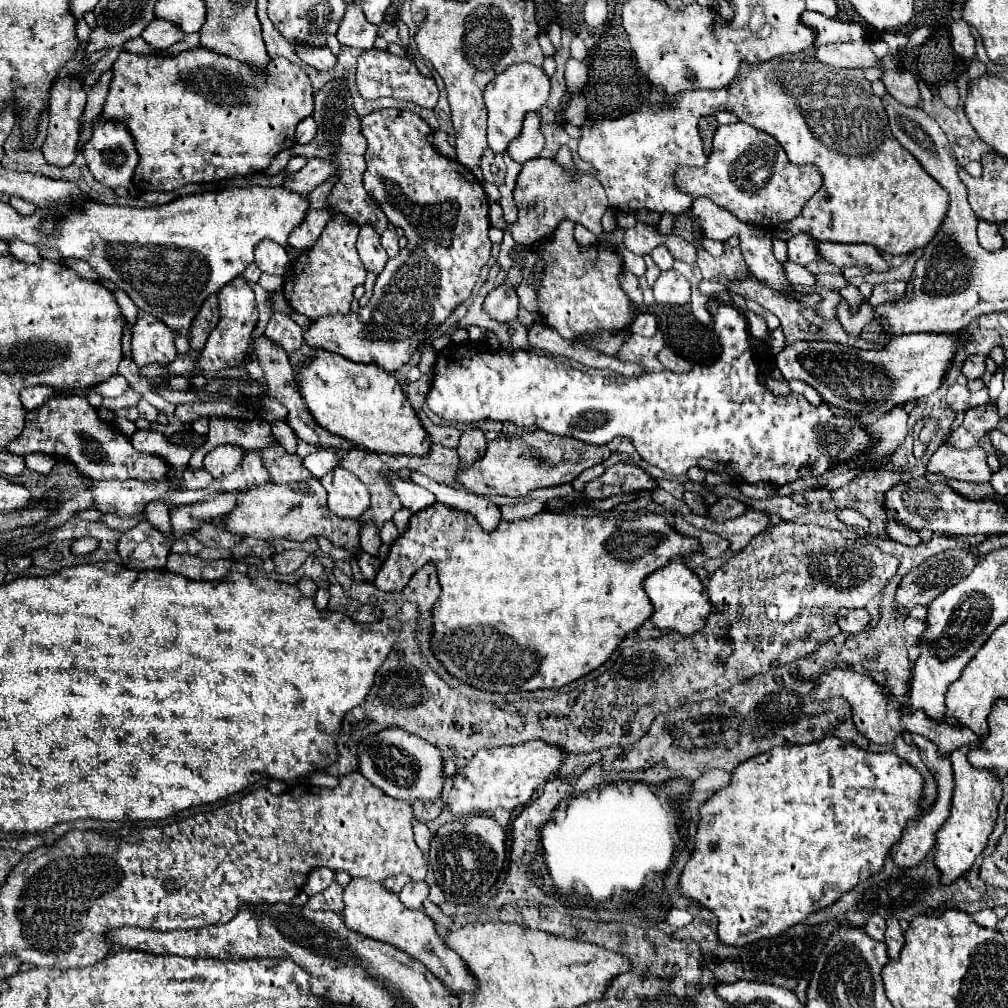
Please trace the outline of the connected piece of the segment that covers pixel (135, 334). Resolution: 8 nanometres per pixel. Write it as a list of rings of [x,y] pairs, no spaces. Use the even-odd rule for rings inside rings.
[[[140,312],[132,328],[132,356],[138,366],[168,364],[176,358],[174,332],[148,312]]]

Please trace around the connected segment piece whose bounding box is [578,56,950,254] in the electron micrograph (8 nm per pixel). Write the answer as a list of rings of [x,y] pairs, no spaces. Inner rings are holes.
[[[782,56],[764,62],[764,64],[740,64],[738,74],[734,80],[722,90],[692,90],[674,96],[672,102],[664,104],[644,104],[636,112],[626,114],[616,120],[598,120],[586,122],[582,126],[582,138],[578,142],[578,154],[584,162],[588,162],[596,170],[596,178],[606,190],[610,208],[616,212],[634,212],[640,208],[656,210],[656,212],[670,212],[682,214],[692,208],[692,196],[676,190],[674,172],[680,166],[704,166],[707,157],[703,152],[702,140],[698,134],[698,120],[708,114],[716,114],[722,110],[734,112],[740,116],[742,122],[776,136],[776,140],[786,150],[788,158],[794,164],[816,164],[824,174],[822,188],[808,200],[802,212],[786,222],[780,224],[778,230],[782,234],[800,234],[808,232],[816,240],[824,242],[844,242],[844,244],[872,244],[882,252],[888,254],[910,254],[918,248],[924,248],[938,228],[942,226],[946,212],[948,212],[948,192],[920,166],[920,162],[908,154],[906,148],[890,134],[888,116],[882,110],[880,98],[874,96],[870,82],[862,78],[862,70],[856,70],[860,80],[852,80],[848,88],[840,88],[840,96],[832,96],[832,116],[828,116],[828,108],[820,108],[820,116],[808,124],[808,116],[800,112],[800,104],[784,92],[784,84],[776,80],[776,68],[780,68]]]

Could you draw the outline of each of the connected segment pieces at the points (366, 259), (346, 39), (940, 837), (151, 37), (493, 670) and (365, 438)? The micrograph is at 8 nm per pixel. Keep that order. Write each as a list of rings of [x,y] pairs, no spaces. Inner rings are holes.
[[[370,224],[360,228],[356,248],[358,248],[358,254],[360,254],[366,270],[372,270],[378,274],[386,266],[388,256],[380,244],[380,234]]]
[[[350,2],[346,6],[344,18],[340,20],[340,28],[336,38],[340,40],[340,44],[346,46],[358,46],[358,48],[372,48],[374,40],[376,40],[376,26],[372,22],[366,20],[362,8],[354,2]]]
[[[960,746],[950,754],[950,762],[954,770],[954,794],[950,802],[950,816],[944,822],[944,826],[936,832],[936,846],[932,858],[934,868],[940,872],[942,886],[952,884],[972,868],[978,854],[988,846],[988,838],[994,832],[998,820],[1002,782],[994,772],[986,768],[974,768],[966,758],[970,750],[972,746]]]
[[[154,18],[142,32],[142,38],[156,50],[166,50],[180,42],[184,36],[186,34],[180,28],[176,28],[176,24],[170,24],[160,18]]]
[[[434,502],[432,506],[416,512],[410,518],[408,530],[398,536],[398,540],[390,546],[390,554],[384,560],[374,584],[378,590],[384,592],[398,592],[404,590],[406,582],[414,576],[416,570],[420,570],[424,564],[434,562],[436,570],[438,570],[438,580],[442,586],[442,594],[440,600],[434,606],[434,636],[432,636],[432,650],[438,656],[438,660],[446,666],[446,670],[470,684],[476,686],[480,690],[488,690],[488,692],[518,692],[518,690],[538,690],[538,688],[560,688],[564,684],[570,684],[574,680],[578,680],[580,676],[596,670],[598,666],[602,666],[612,652],[618,648],[618,644],[626,638],[628,632],[640,628],[644,624],[644,620],[648,620],[654,612],[654,606],[650,604],[650,600],[646,598],[644,592],[644,578],[650,576],[654,570],[666,566],[672,558],[676,556],[690,556],[694,552],[700,550],[700,542],[694,536],[684,536],[680,534],[676,528],[672,528],[666,518],[662,514],[656,512],[646,512],[634,520],[618,520],[618,518],[598,518],[598,516],[572,516],[572,514],[562,514],[562,512],[540,512],[534,518],[526,518],[526,520],[514,520],[514,522],[506,522],[500,520],[500,524],[496,526],[496,530],[492,532],[484,532],[478,524],[478,520],[462,510],[454,510],[446,504]]]
[[[318,352],[318,356],[310,358],[298,372],[296,382],[314,420],[328,432],[378,454],[430,454],[432,442],[426,440],[426,430],[402,386],[394,374],[376,368],[376,364],[362,366],[332,352]]]

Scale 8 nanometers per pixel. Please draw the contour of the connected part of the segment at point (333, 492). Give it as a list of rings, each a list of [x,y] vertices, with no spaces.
[[[338,466],[320,478],[328,492],[328,508],[340,518],[360,518],[370,508],[370,492],[350,470]]]

